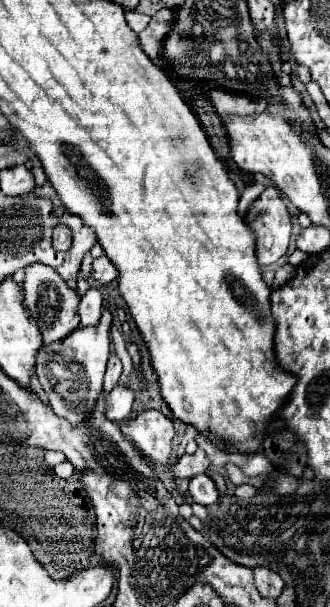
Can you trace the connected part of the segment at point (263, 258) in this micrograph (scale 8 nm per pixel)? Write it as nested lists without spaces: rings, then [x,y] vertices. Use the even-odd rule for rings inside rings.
[[[267,187],[251,205],[247,225],[257,235],[257,263],[261,267],[277,263],[285,255],[291,235],[289,209],[277,187]]]

